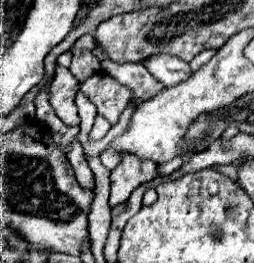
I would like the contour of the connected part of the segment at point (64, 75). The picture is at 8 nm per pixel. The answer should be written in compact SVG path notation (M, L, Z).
M56 65L56 75L50 87L50 103L56 115L70 127L78 127L80 119L74 105L74 95L78 91L78 79L70 73L68 67Z

